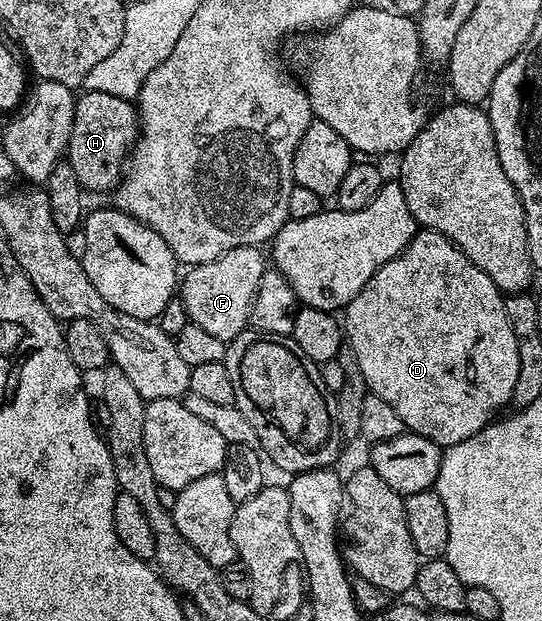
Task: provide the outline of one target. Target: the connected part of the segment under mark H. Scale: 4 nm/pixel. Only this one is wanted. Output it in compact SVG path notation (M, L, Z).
M83 90L75 99L73 112L73 130L69 132L69 144L65 160L72 166L74 175L80 182L82 189L114 191L119 184L119 179L125 169L125 163L135 145L139 133L139 115L136 107L128 99L121 96L109 96L109 92L93 92Z

